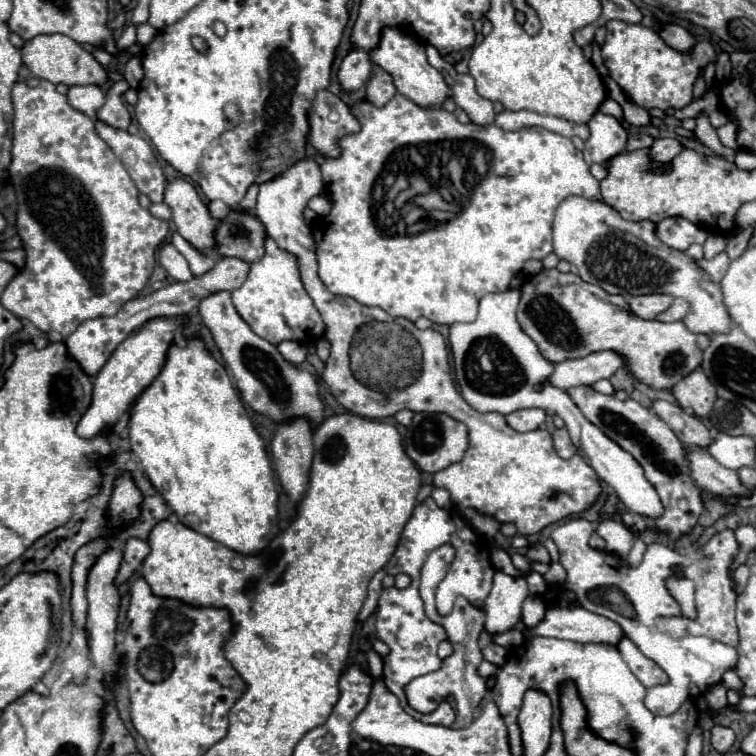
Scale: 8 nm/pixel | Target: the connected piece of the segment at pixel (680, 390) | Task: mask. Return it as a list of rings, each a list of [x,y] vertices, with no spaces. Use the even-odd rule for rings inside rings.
[[[700,368],[684,376],[672,388],[672,394],[682,408],[688,408],[696,416],[704,416],[704,418],[710,416],[712,404],[716,400],[716,388]]]

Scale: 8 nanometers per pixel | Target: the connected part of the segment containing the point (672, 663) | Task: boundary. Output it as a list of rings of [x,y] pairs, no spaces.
[[[574,518],[554,528],[552,540],[560,550],[562,556],[560,564],[566,570],[566,580],[562,586],[550,586],[542,594],[542,598],[544,602],[552,604],[560,598],[560,592],[574,592],[576,606],[582,606],[594,614],[618,622],[624,634],[640,648],[640,652],[652,658],[670,678],[670,682],[664,686],[648,688],[646,708],[652,714],[660,714],[660,716],[674,714],[684,700],[702,696],[710,686],[720,682],[722,674],[728,668],[734,668],[738,658],[736,648],[710,640],[706,636],[684,636],[674,640],[668,632],[658,628],[660,620],[682,616],[680,604],[666,588],[666,580],[676,574],[674,572],[676,566],[690,566],[694,558],[682,556],[662,544],[648,544],[642,564],[638,568],[630,568],[620,558],[590,548],[588,540],[592,532],[594,532],[594,524],[590,524],[584,518]]]

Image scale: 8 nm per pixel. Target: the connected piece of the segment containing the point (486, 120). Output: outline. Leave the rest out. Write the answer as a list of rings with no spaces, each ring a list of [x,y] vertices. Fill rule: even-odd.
[[[426,46],[428,62],[442,72],[446,84],[450,86],[454,102],[470,116],[470,120],[478,126],[488,126],[494,124],[494,106],[490,100],[482,98],[476,88],[474,88],[474,78],[470,74],[458,74],[450,62],[446,62],[440,52],[434,46]]]

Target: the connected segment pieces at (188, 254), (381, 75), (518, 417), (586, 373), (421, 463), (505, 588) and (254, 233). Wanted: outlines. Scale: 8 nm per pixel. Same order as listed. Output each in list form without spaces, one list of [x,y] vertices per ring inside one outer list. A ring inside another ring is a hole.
[[[174,232],[172,234],[172,238],[170,238],[170,242],[176,246],[176,250],[188,260],[188,264],[190,264],[190,270],[194,272],[194,276],[200,276],[200,274],[204,274],[204,272],[208,272],[212,266],[214,266],[214,260],[210,258],[210,256],[206,256],[206,254],[202,254],[202,252],[198,252],[196,248],[192,248],[178,232]]]
[[[374,70],[372,78],[366,84],[366,100],[382,108],[394,94],[396,94],[396,88],[392,84],[390,74],[386,74],[384,70]]]
[[[522,408],[508,414],[506,422],[516,432],[530,432],[530,430],[536,430],[544,422],[544,418],[546,418],[546,412],[540,408]]]
[[[614,350],[592,352],[584,358],[558,362],[554,366],[554,372],[548,376],[548,384],[562,390],[582,384],[592,386],[602,378],[610,378],[622,366],[624,366],[624,356]]]
[[[414,414],[412,424],[406,428],[404,434],[404,446],[406,454],[414,460],[414,464],[430,474],[436,474],[438,470],[448,468],[450,464],[456,464],[464,458],[464,450],[468,448],[468,430],[464,424],[452,420],[446,414]]]
[[[496,572],[492,592],[486,598],[486,632],[490,636],[502,634],[516,626],[522,614],[522,604],[528,598],[528,584],[524,578],[512,578],[504,572]]]
[[[232,212],[216,228],[216,250],[220,256],[236,256],[256,262],[264,256],[266,230],[262,222],[246,212]]]

